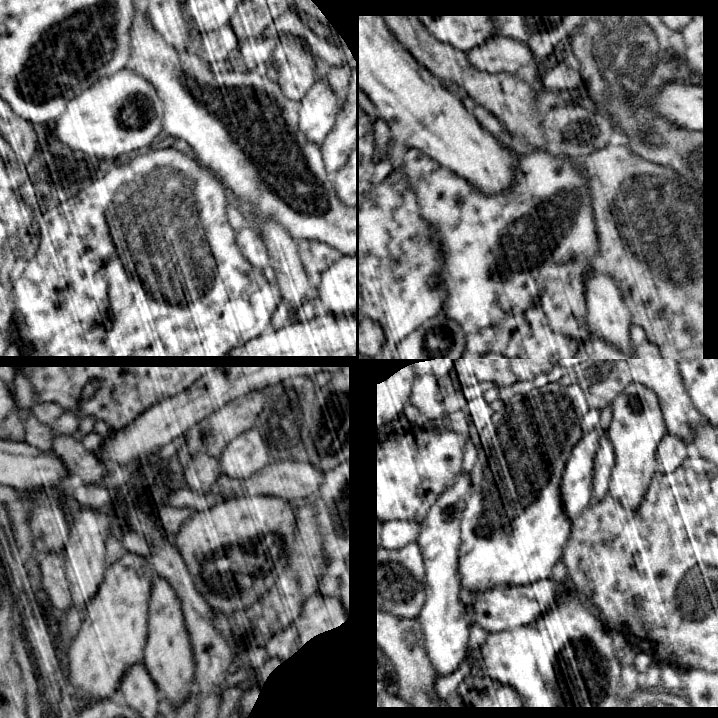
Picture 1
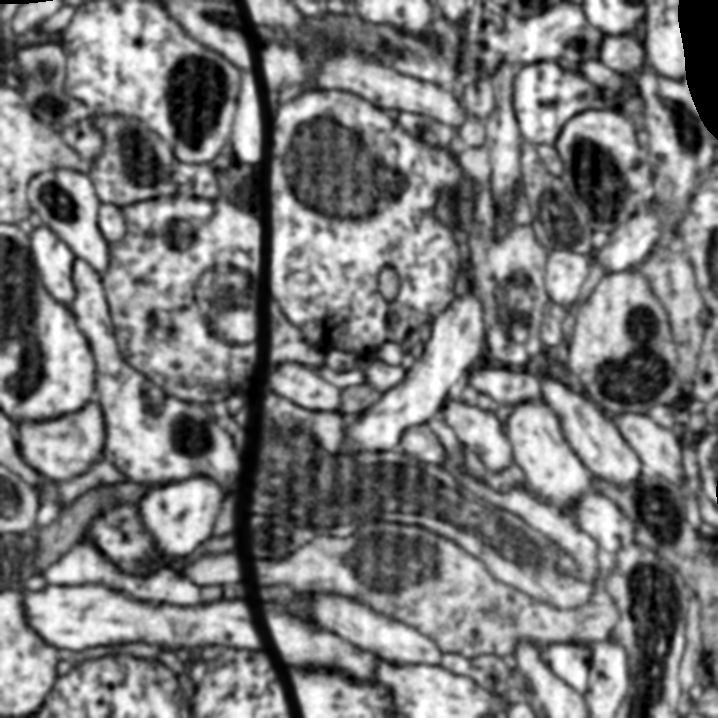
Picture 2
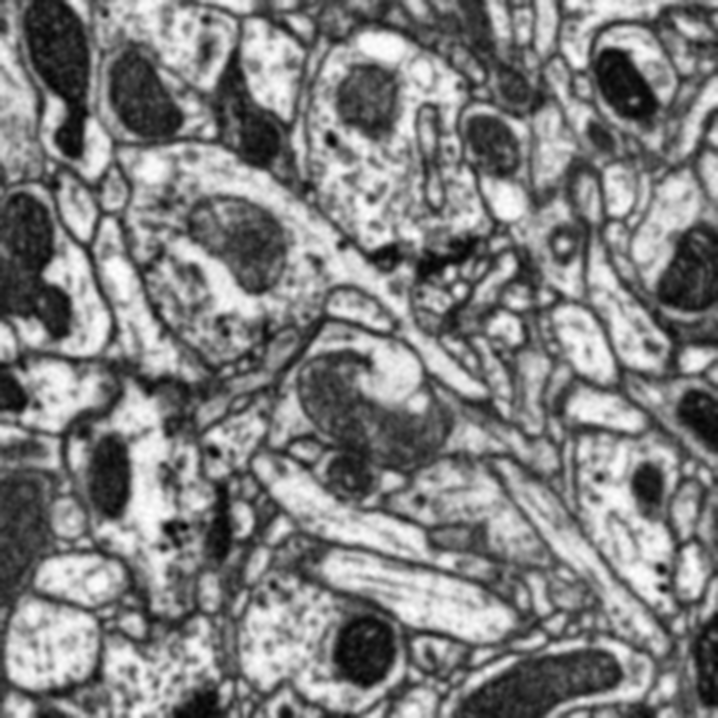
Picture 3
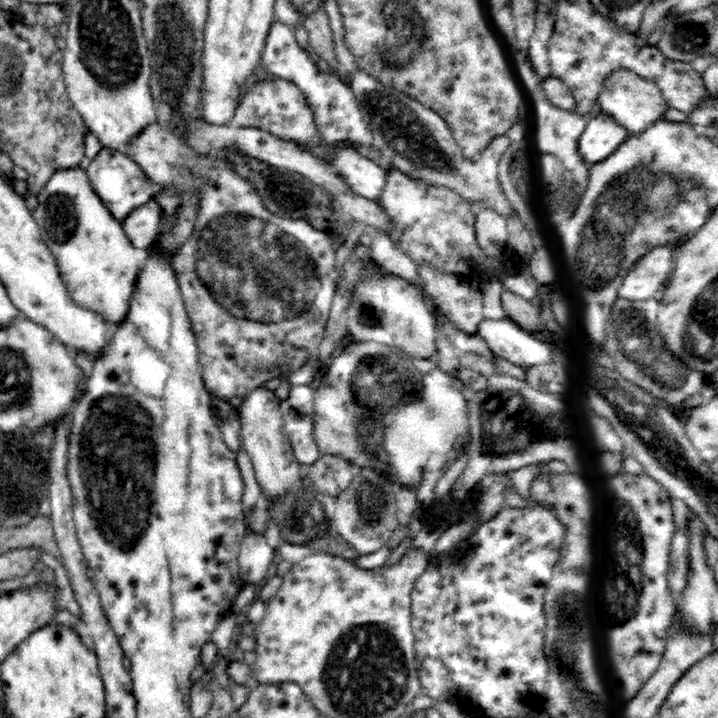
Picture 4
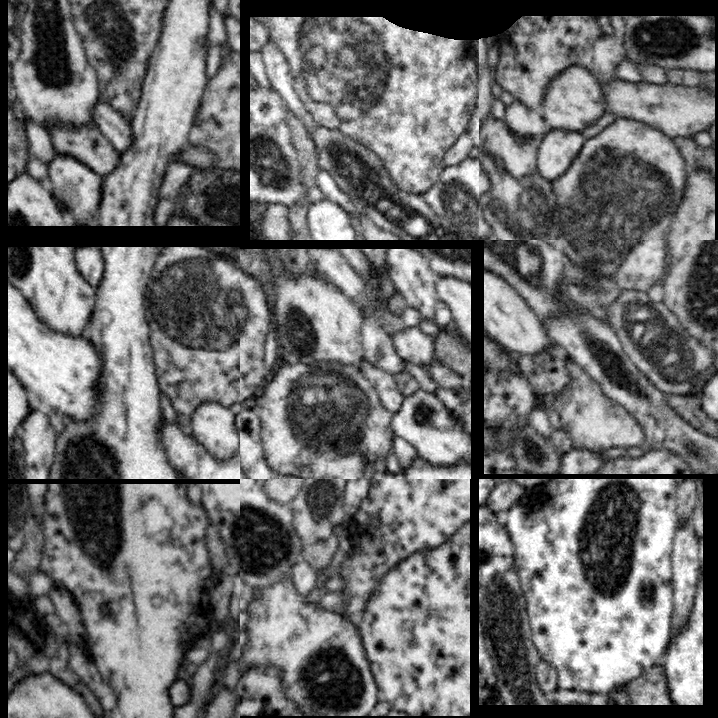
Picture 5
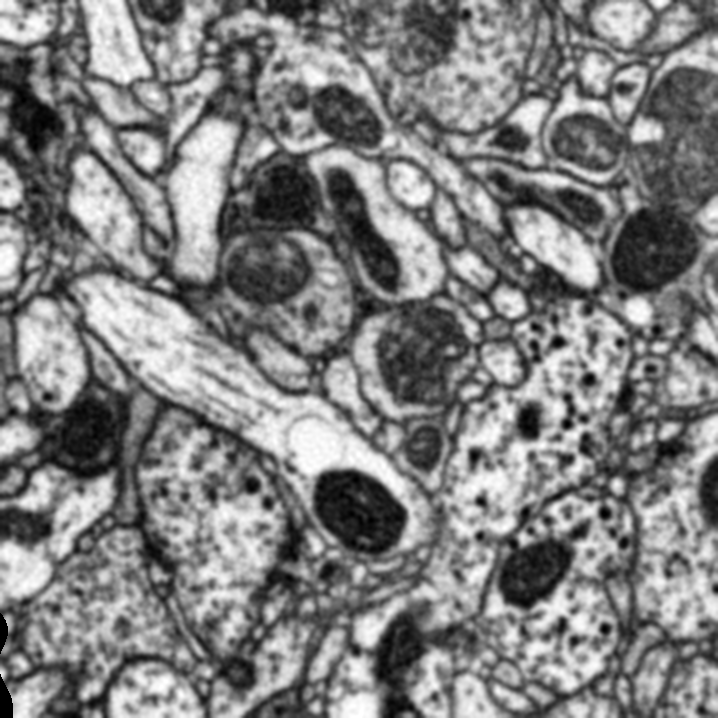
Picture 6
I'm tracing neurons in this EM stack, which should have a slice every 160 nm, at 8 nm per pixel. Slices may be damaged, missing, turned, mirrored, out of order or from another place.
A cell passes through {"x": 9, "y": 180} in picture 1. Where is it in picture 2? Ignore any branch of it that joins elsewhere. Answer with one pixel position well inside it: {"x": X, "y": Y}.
{"x": 183, "y": 257}

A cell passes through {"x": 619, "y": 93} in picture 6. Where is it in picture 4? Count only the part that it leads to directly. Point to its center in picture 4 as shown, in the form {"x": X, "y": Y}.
{"x": 603, "y": 136}

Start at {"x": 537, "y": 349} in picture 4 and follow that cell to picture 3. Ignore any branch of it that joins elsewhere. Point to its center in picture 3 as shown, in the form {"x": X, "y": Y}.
{"x": 504, "y": 324}

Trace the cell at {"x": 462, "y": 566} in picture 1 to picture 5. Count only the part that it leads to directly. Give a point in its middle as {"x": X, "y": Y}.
{"x": 36, "y": 257}

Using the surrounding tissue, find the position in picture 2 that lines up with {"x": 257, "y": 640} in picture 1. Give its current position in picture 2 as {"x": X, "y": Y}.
{"x": 688, "y": 411}

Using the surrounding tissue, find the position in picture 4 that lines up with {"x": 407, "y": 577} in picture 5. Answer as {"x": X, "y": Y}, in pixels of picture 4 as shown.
{"x": 454, "y": 566}

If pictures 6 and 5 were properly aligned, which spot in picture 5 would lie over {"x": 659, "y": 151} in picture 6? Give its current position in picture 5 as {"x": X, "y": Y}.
{"x": 579, "y": 216}

